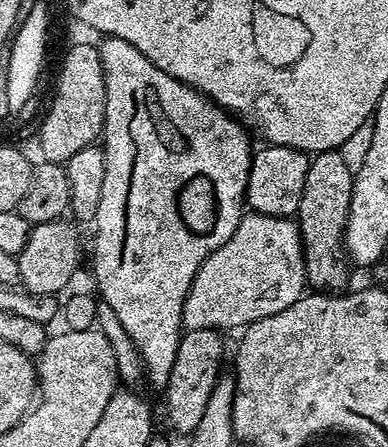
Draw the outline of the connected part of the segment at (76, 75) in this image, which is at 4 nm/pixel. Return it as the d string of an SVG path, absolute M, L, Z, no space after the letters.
M73 44L66 52L59 68L59 81L53 84L47 113L37 129L42 159L49 164L66 165L77 150L92 147L102 137L105 122L105 74L95 52L91 48L76 48Z

